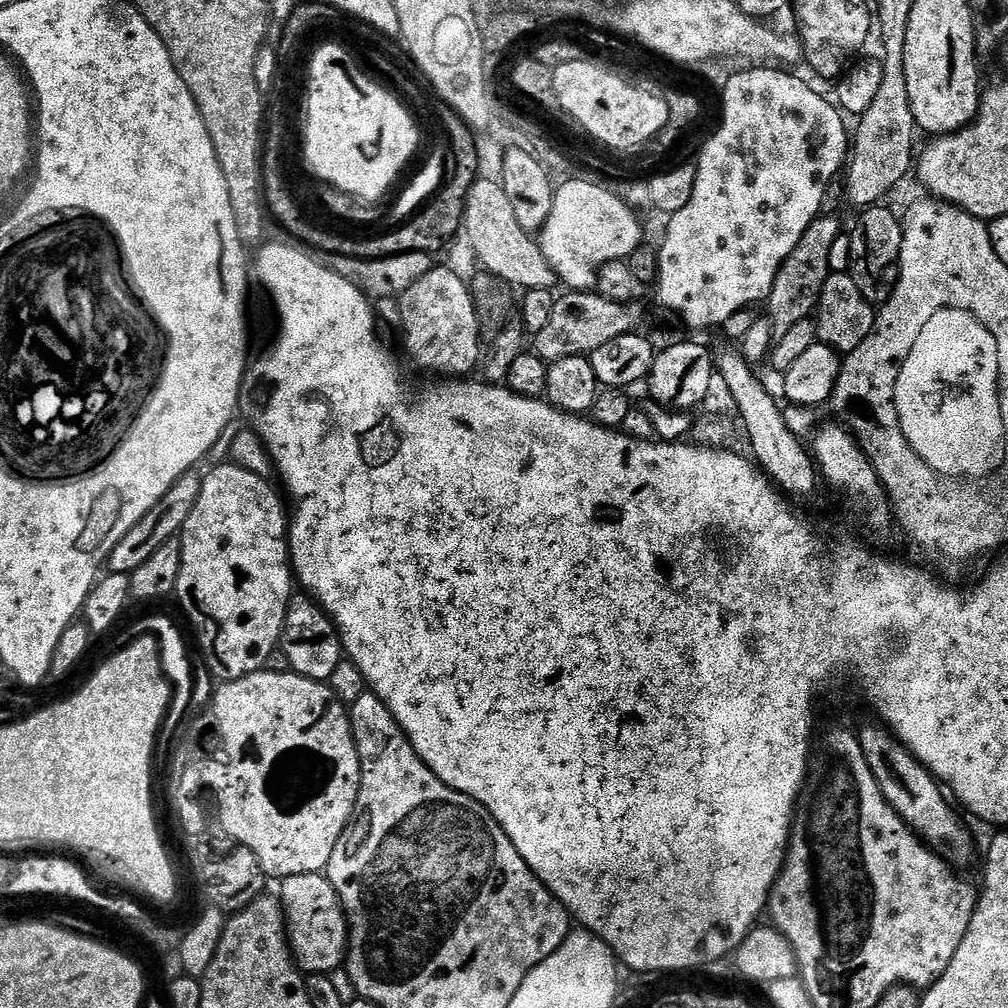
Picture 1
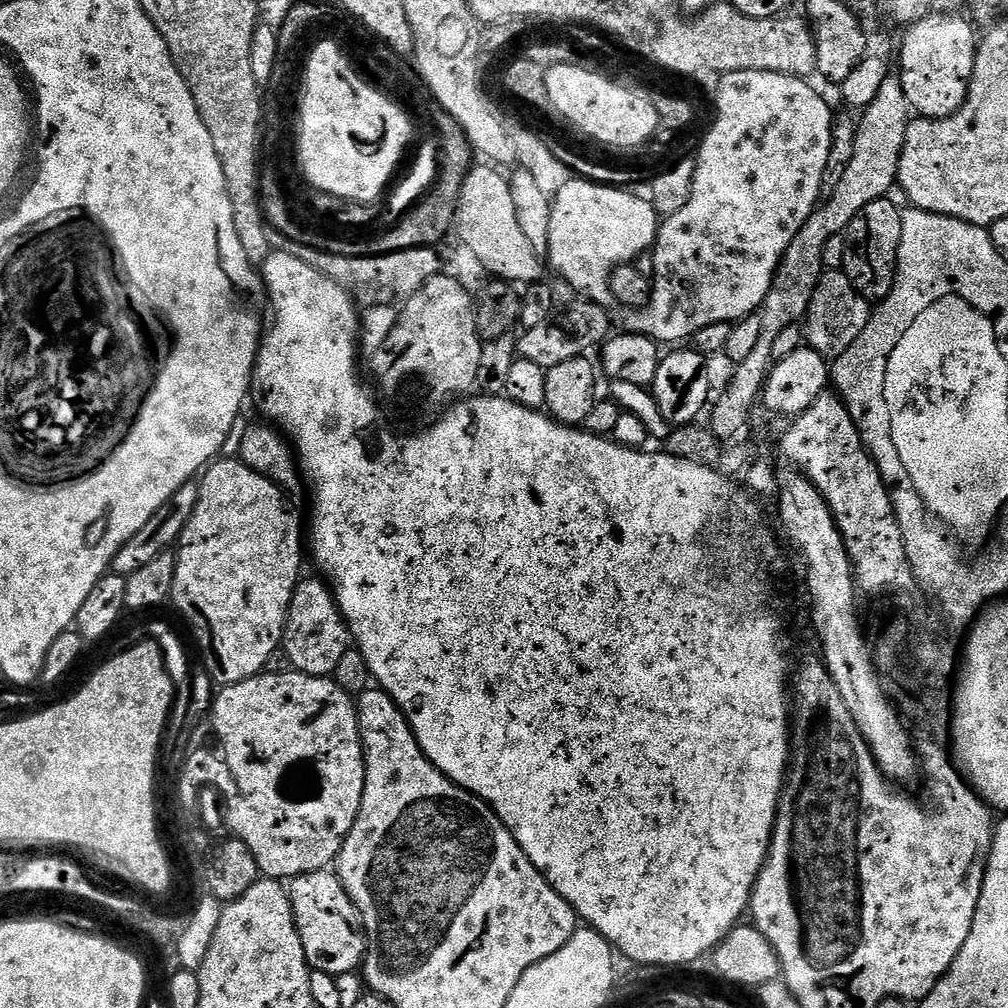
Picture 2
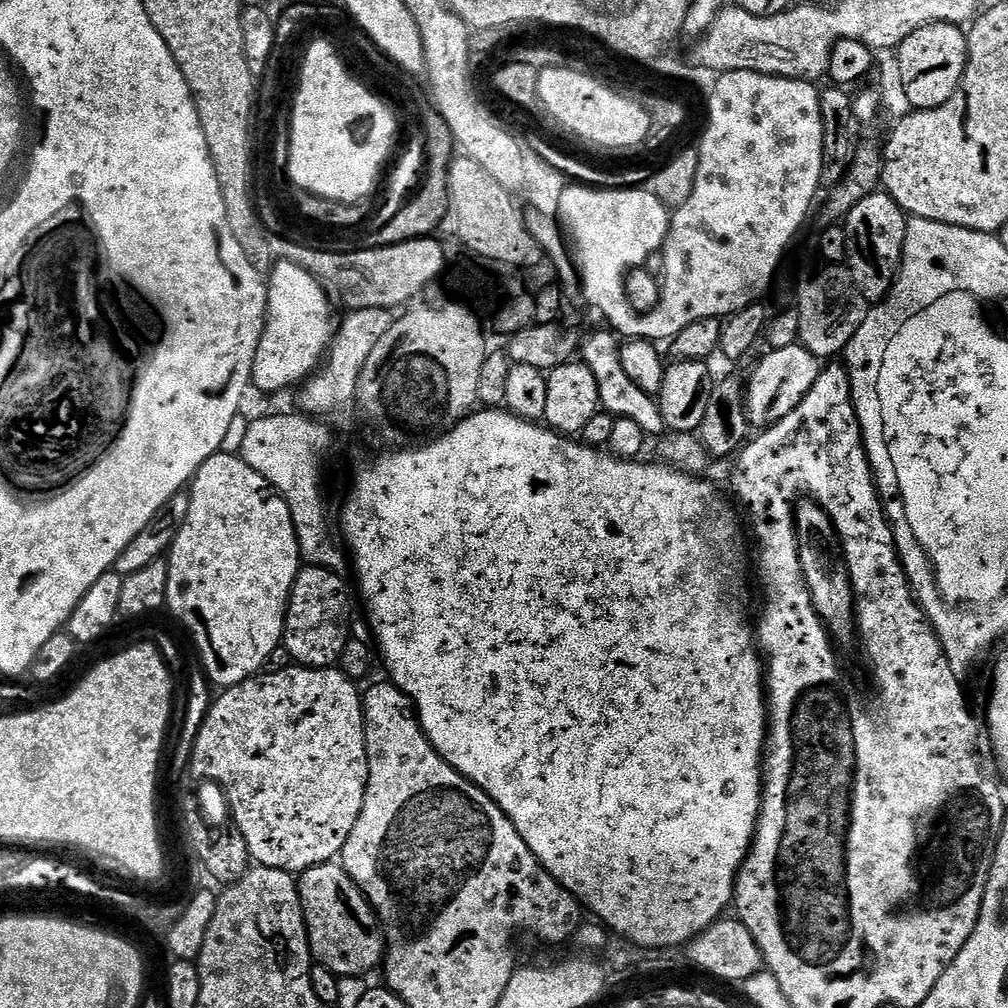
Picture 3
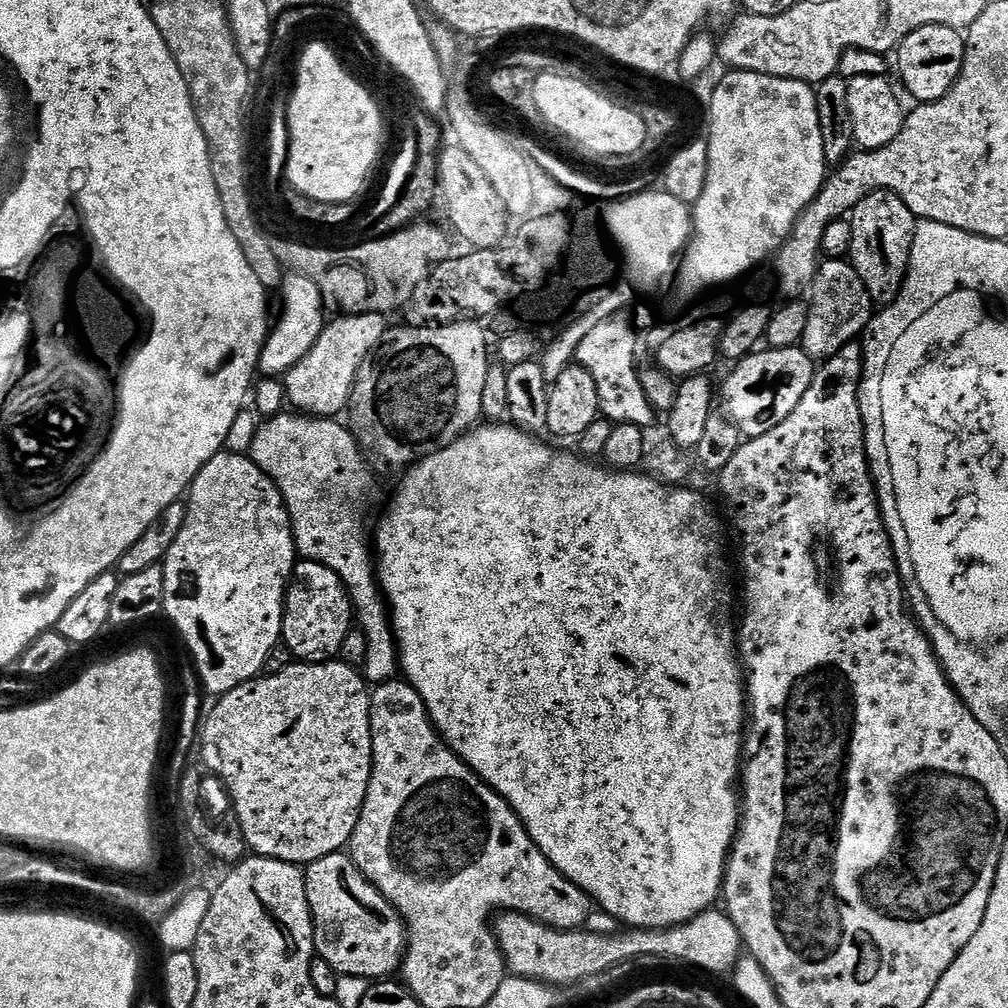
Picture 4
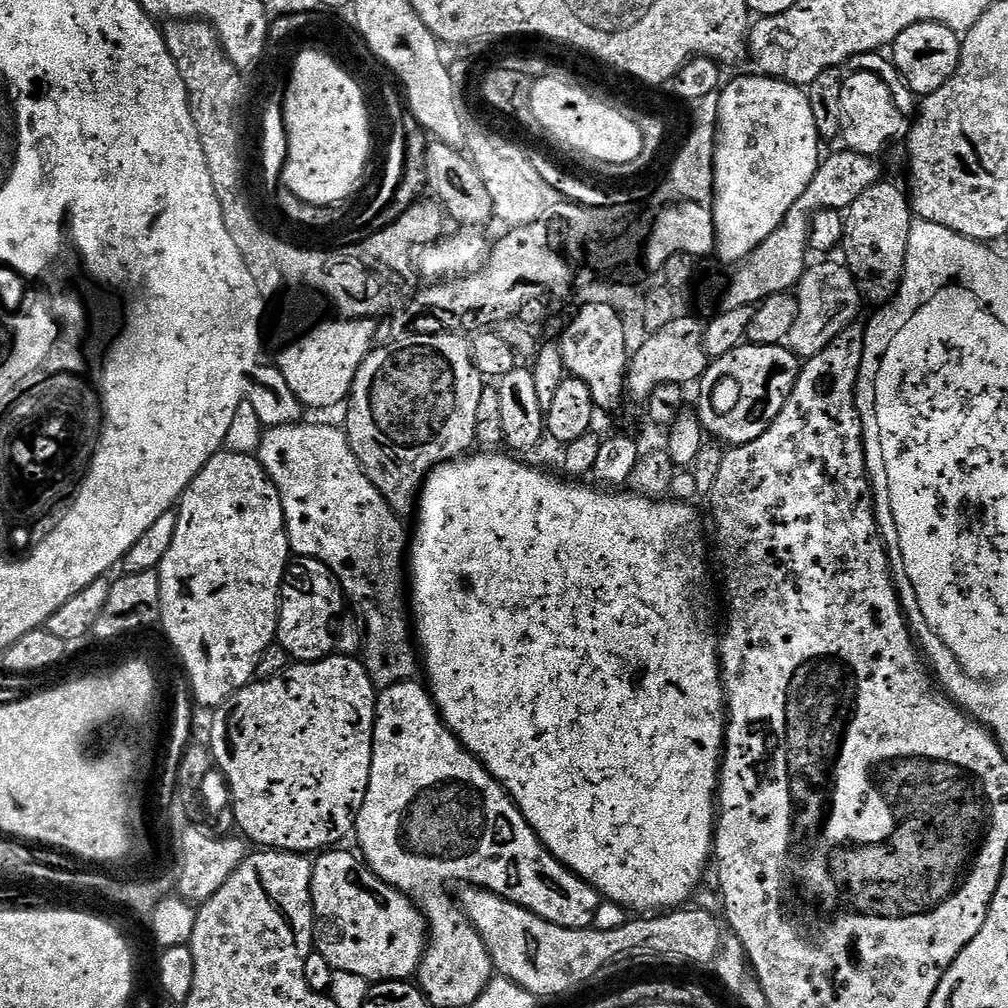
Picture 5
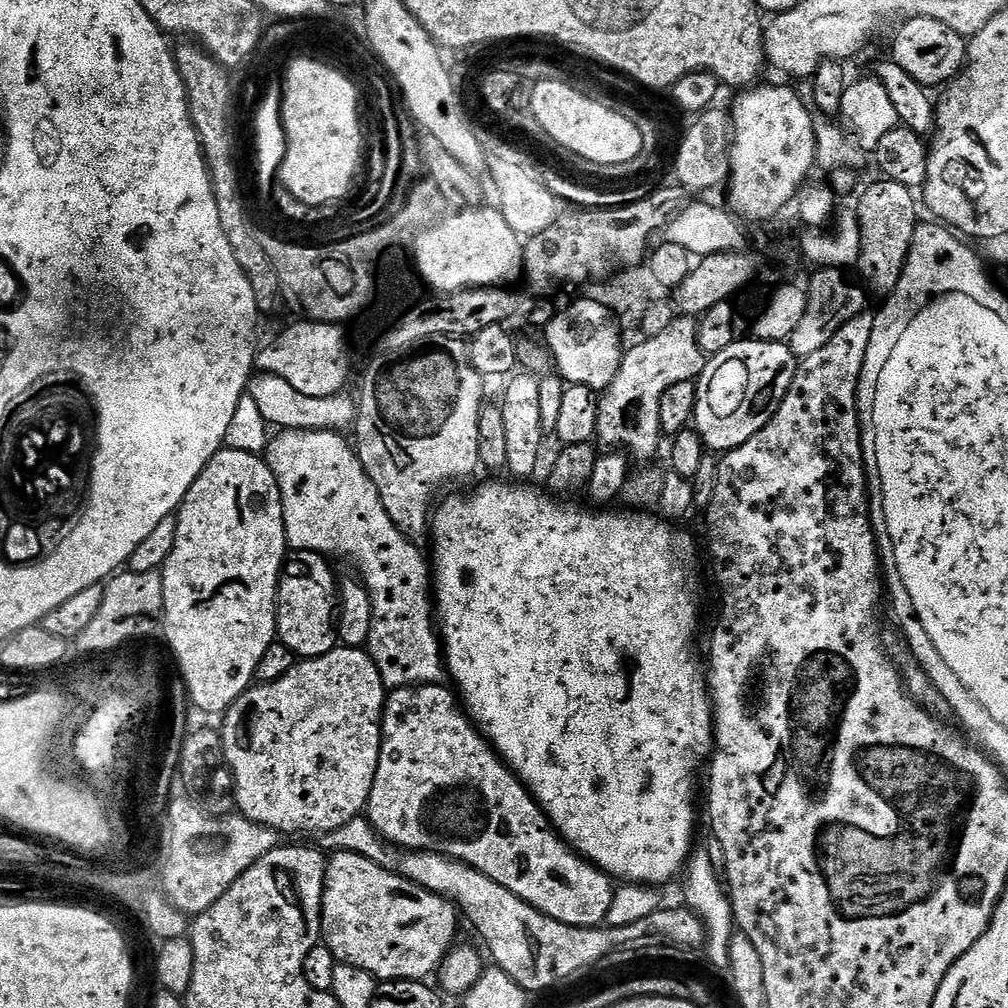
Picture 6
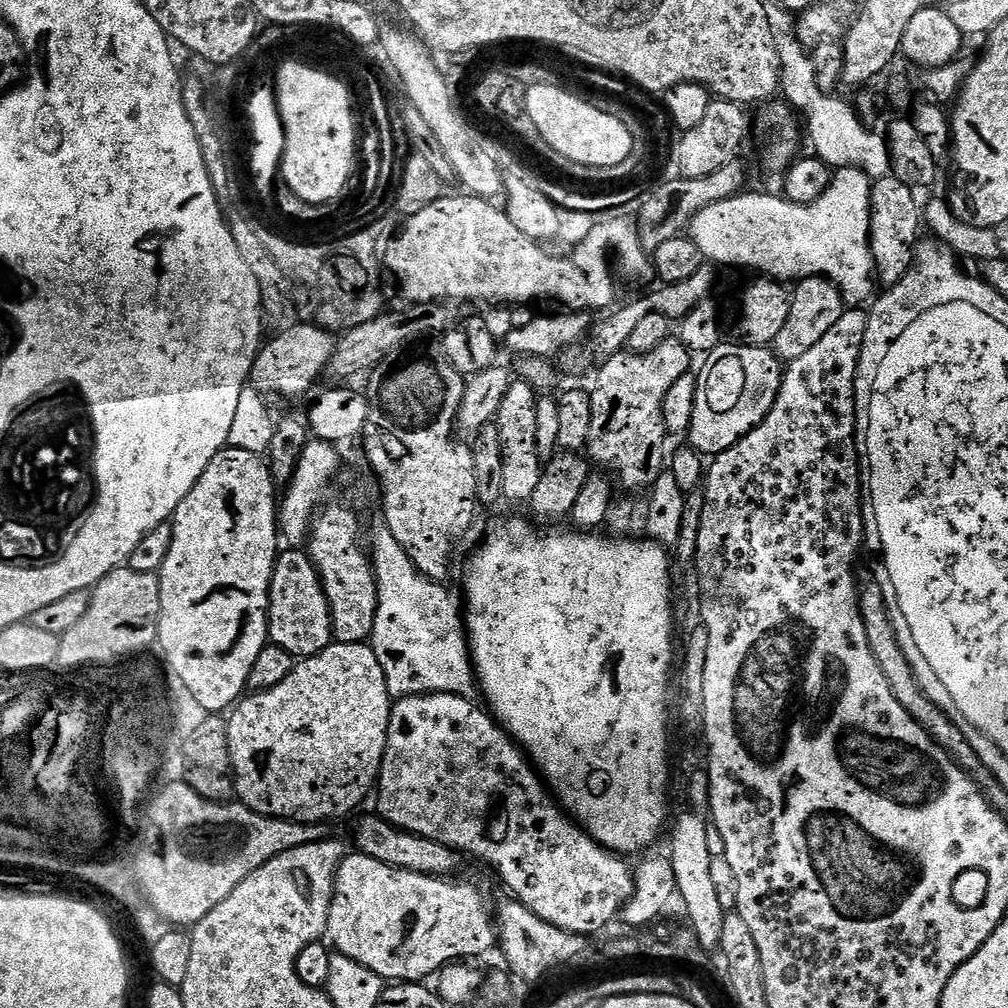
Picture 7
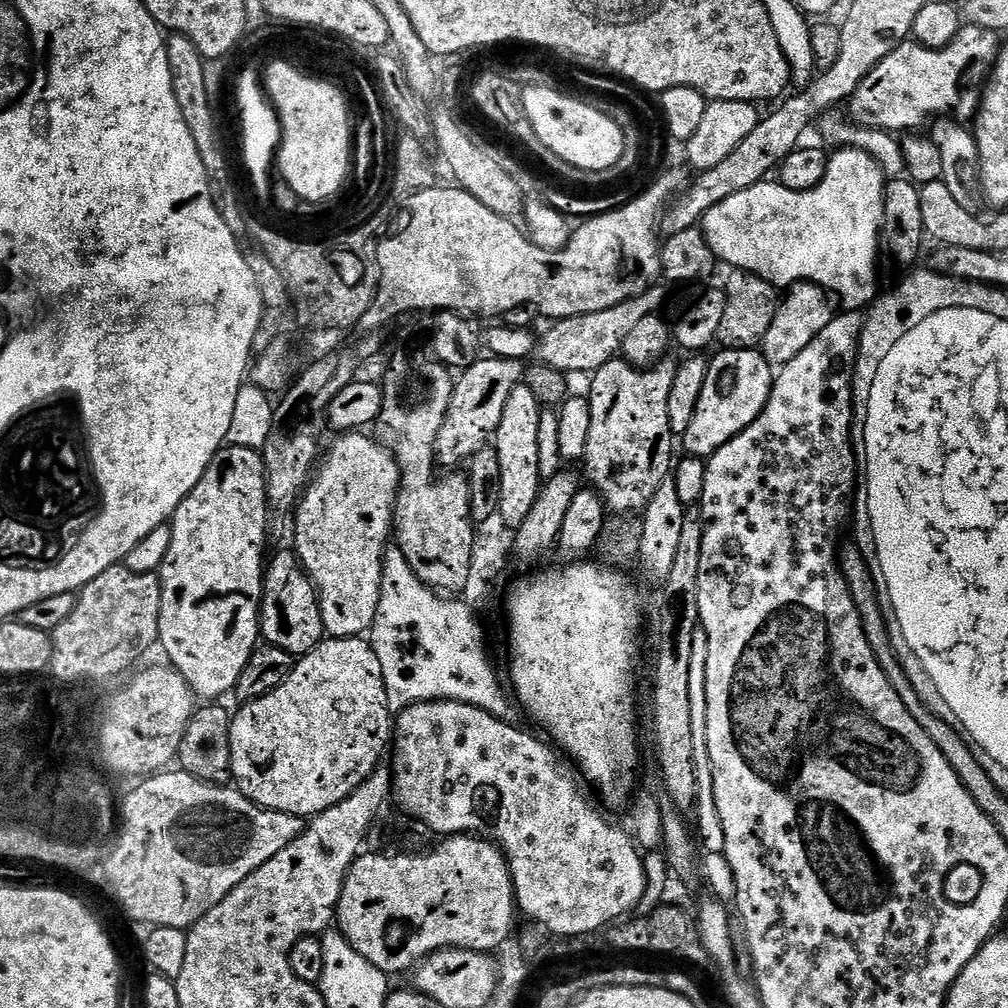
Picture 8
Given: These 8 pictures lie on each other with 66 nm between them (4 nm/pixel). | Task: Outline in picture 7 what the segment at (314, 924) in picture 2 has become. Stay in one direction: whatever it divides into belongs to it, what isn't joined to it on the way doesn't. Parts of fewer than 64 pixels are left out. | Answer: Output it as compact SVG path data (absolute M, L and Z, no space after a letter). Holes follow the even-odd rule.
M359 850L345 855L336 871L332 901L328 911L327 939L339 955L354 958L366 970L374 970L385 982L424 982L453 962L464 962L468 956L484 956L498 944L497 921L488 909L488 900L464 880L391 868Z

